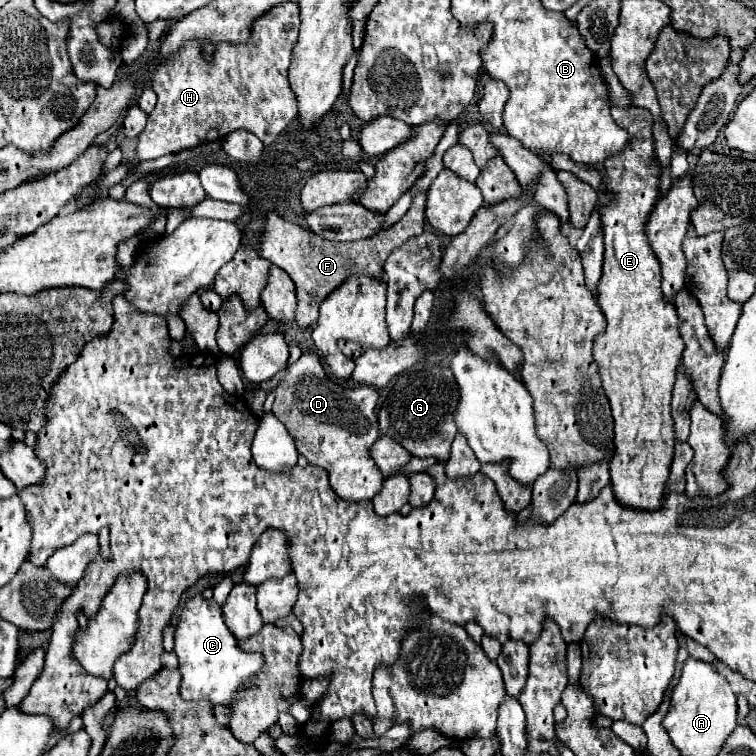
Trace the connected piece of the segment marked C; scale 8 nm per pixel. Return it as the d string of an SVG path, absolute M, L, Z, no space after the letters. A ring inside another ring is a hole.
M203 596L191 598L181 610L181 618L175 628L175 654L179 658L179 672L181 672L179 692L181 692L181 698L189 702L209 700L211 704L233 704L235 700L239 700L245 686L251 684L253 676L265 666L265 658L261 656L261 652L241 650L239 640L225 626L221 606L215 600L205 600Z

